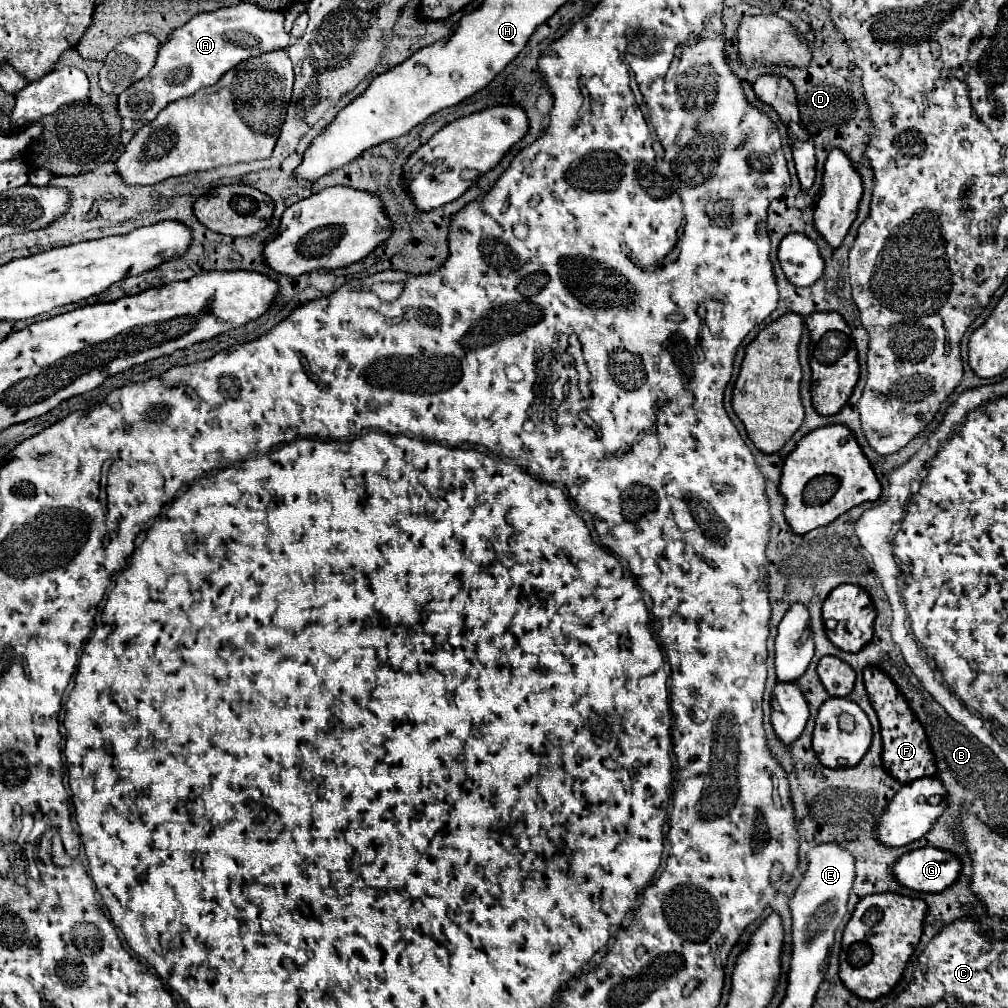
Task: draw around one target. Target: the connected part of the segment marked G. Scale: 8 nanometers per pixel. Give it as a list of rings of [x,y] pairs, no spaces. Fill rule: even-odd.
[[[924,846],[904,854],[894,864],[898,882],[920,892],[942,892],[952,886],[962,872],[962,862],[954,852]]]

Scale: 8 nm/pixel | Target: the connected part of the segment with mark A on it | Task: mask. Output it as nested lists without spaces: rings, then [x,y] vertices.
[[[238,4],[230,8],[220,8],[214,12],[202,12],[194,20],[186,22],[180,30],[174,30],[170,40],[160,46],[156,66],[148,74],[148,78],[140,80],[138,84],[130,86],[118,96],[118,110],[122,118],[134,118],[134,120],[154,120],[158,112],[162,112],[170,102],[186,98],[196,94],[200,88],[214,86],[228,70],[238,66],[240,62],[266,54],[270,50],[284,50],[290,44],[290,34],[284,30],[284,16],[282,12],[270,12],[262,10],[260,6],[254,4]]]

